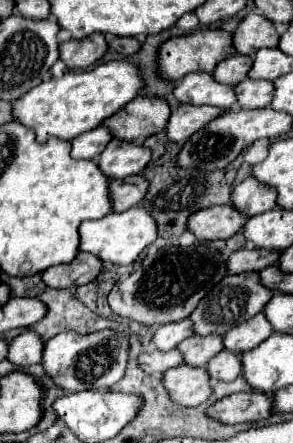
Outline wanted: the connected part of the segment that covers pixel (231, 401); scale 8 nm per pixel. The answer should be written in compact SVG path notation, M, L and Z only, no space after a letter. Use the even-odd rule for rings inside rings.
M240 392L230 394L210 406L208 416L224 422L224 424L240 424L240 422L260 422L272 416L272 396L264 392Z

